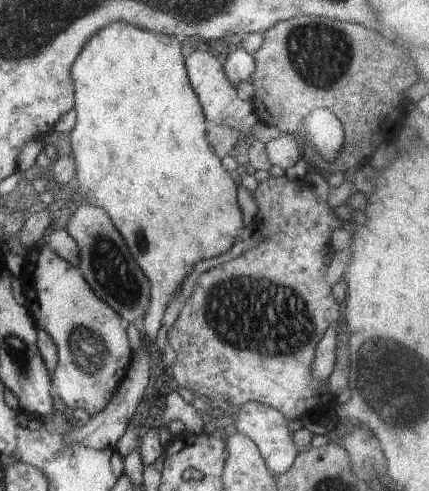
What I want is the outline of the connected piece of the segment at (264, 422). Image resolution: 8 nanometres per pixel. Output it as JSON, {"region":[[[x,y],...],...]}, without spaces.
{"region":[[[248,402],[241,408],[235,410],[237,420],[231,430],[237,431],[244,437],[254,441],[256,449],[260,451],[266,467],[275,475],[286,473],[294,463],[294,459],[300,451],[290,435],[290,429],[293,426],[278,410],[260,403]]]}

